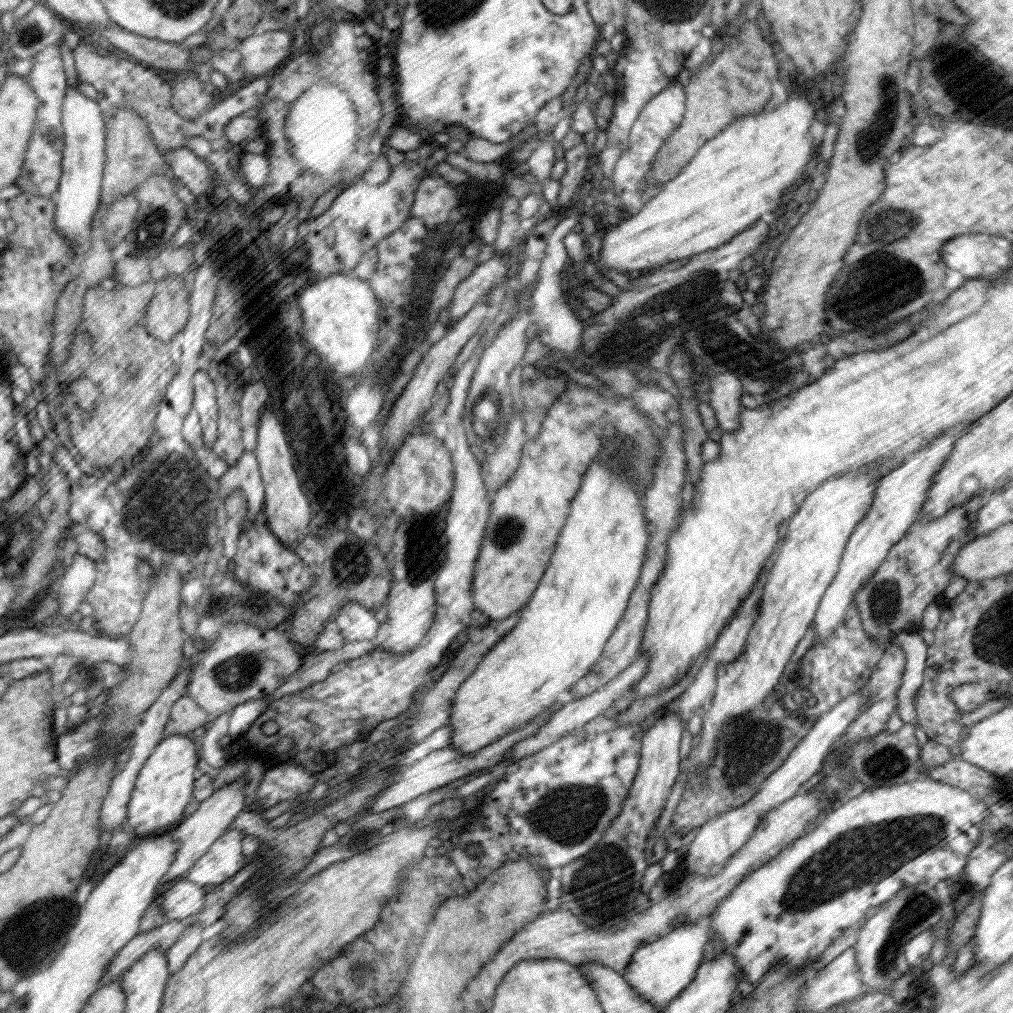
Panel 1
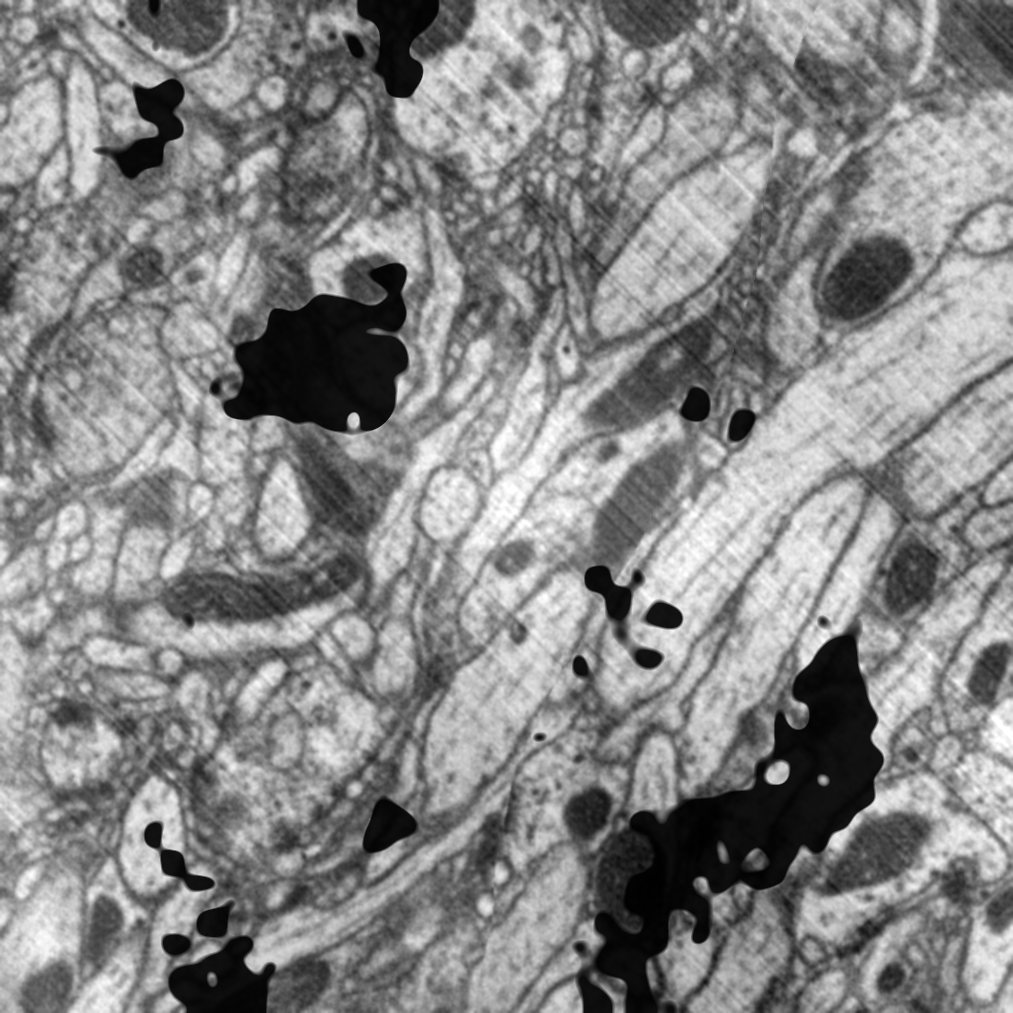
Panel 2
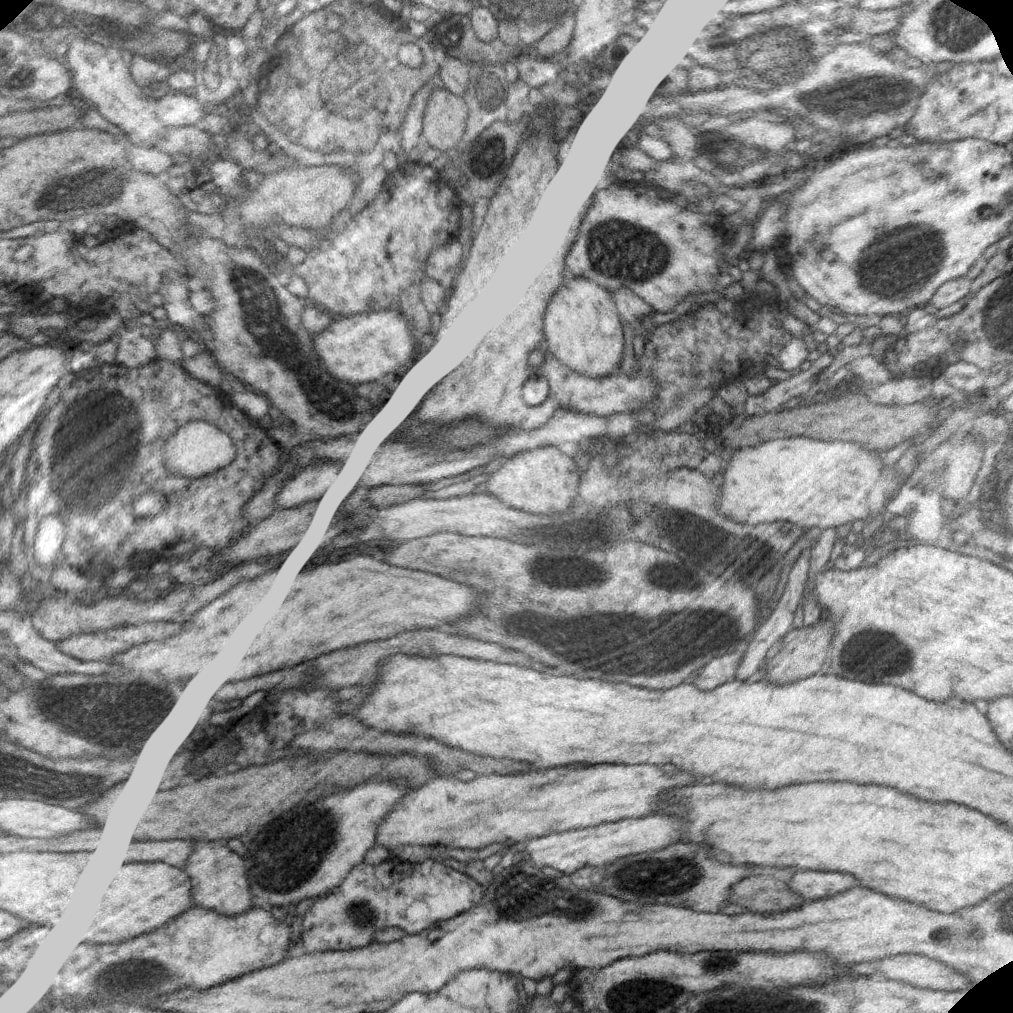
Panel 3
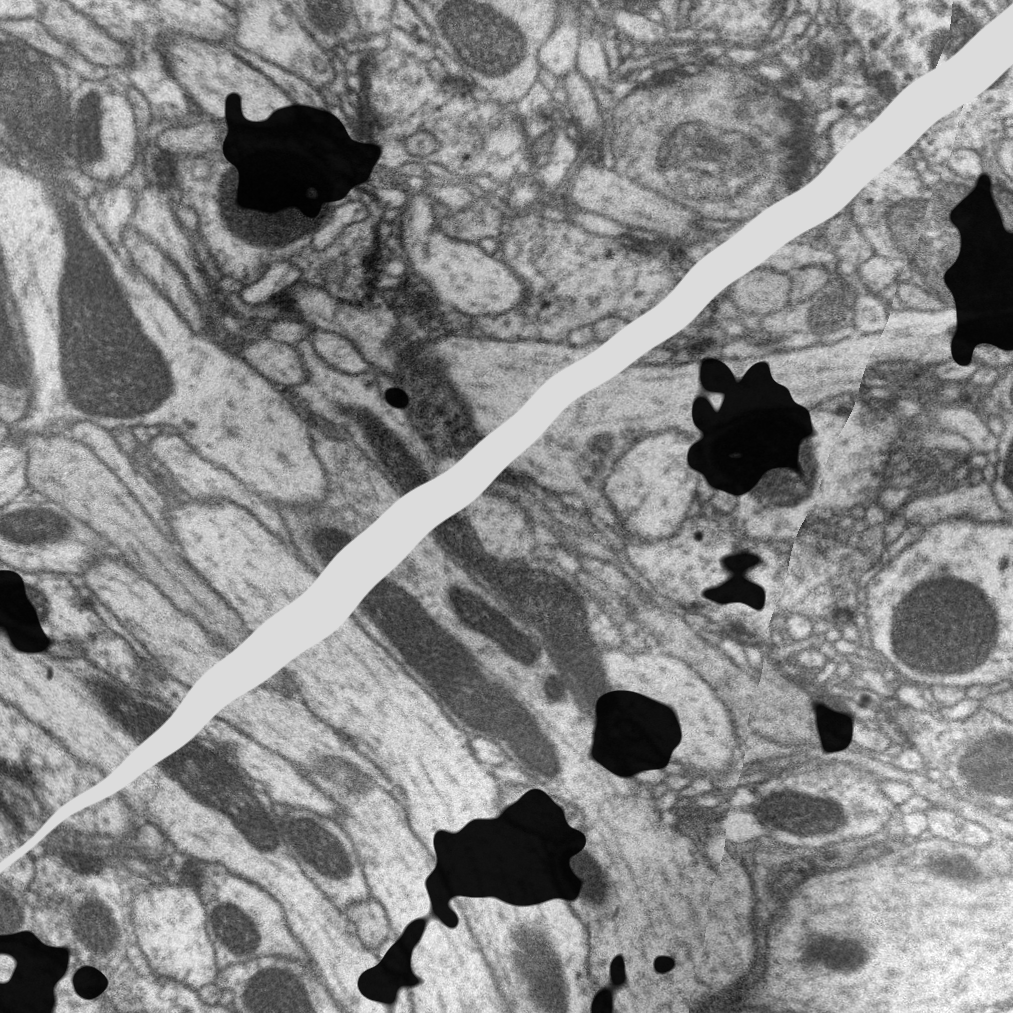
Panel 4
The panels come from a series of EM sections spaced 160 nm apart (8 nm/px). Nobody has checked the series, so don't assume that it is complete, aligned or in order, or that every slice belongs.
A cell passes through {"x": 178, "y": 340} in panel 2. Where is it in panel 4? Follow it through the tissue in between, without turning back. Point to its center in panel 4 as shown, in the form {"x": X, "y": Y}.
{"x": 761, "y": 292}

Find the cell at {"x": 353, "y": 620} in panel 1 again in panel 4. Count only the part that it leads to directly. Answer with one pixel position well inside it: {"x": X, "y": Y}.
{"x": 338, "y": 352}

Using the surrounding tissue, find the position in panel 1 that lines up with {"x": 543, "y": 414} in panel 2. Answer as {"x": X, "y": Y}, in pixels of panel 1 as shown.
{"x": 520, "y": 365}

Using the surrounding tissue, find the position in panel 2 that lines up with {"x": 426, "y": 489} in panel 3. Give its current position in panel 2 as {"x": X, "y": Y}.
{"x": 419, "y": 588}

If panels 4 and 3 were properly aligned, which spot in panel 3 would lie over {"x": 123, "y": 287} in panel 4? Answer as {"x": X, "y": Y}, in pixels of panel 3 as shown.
{"x": 63, "y": 679}

